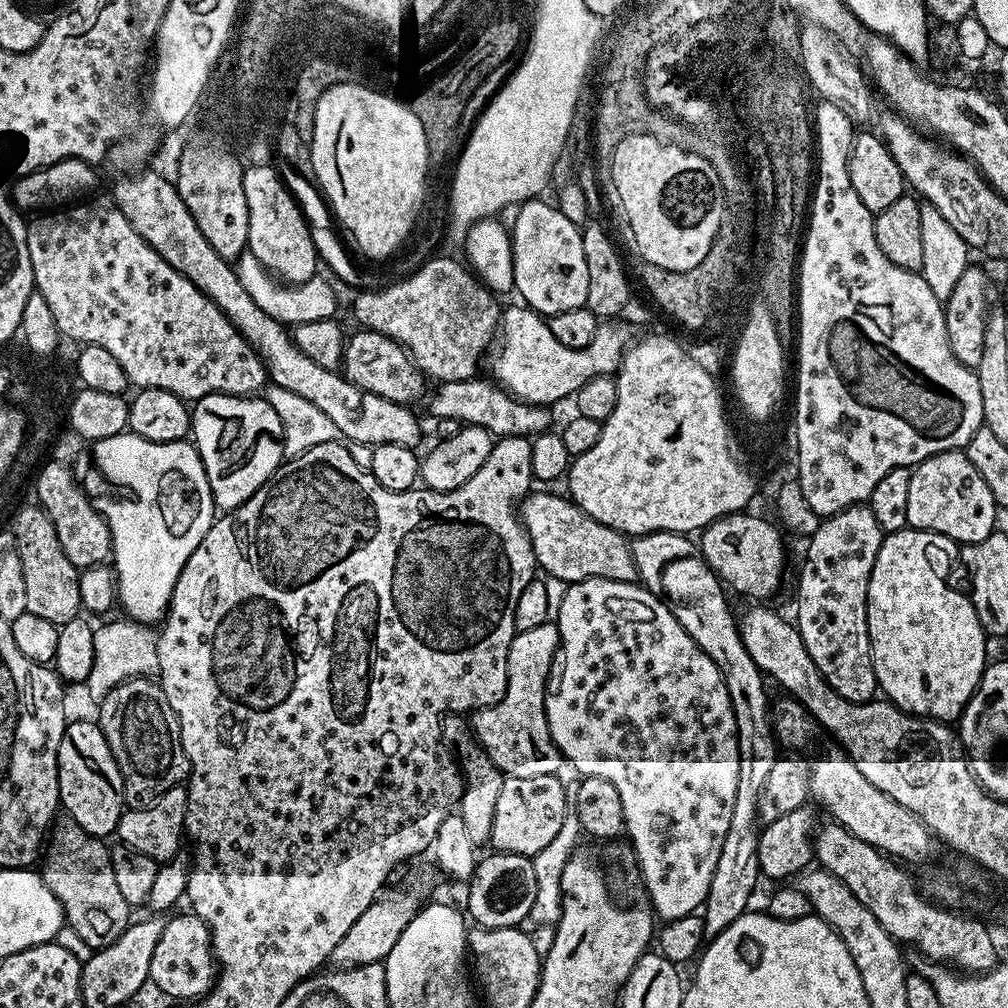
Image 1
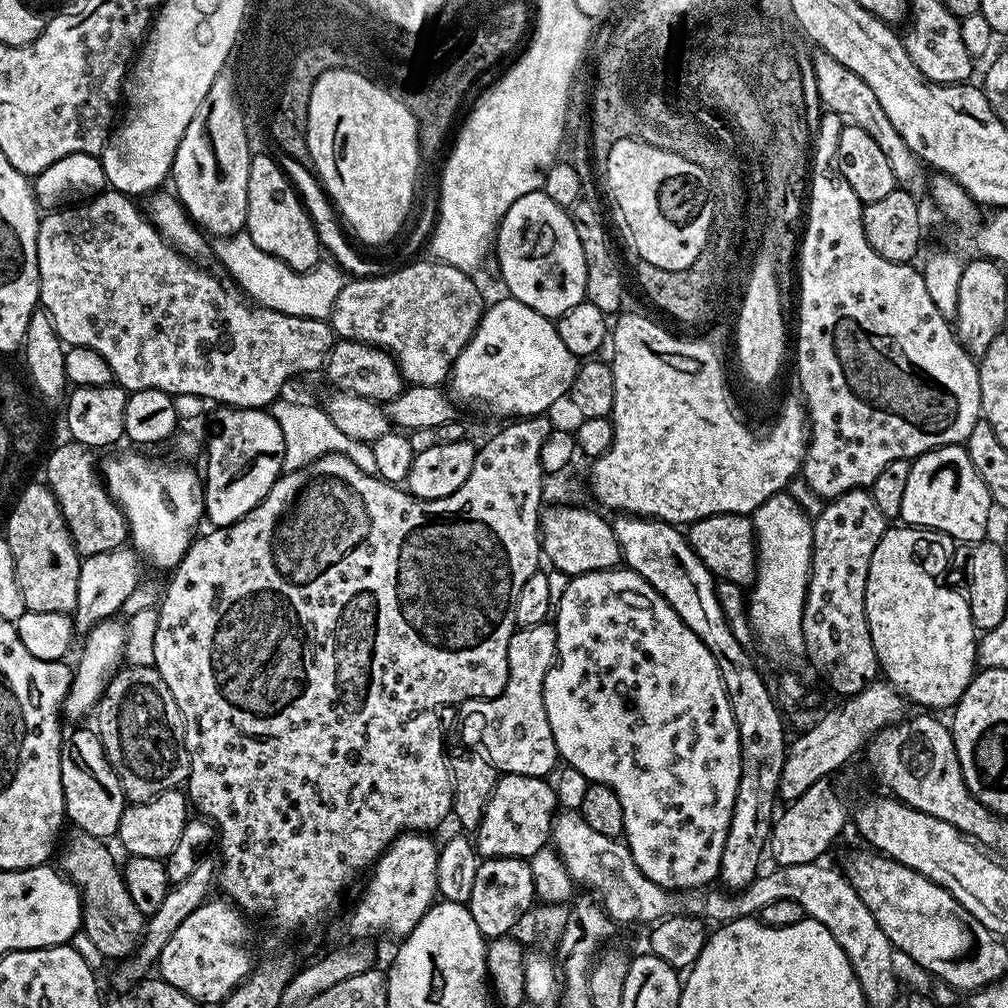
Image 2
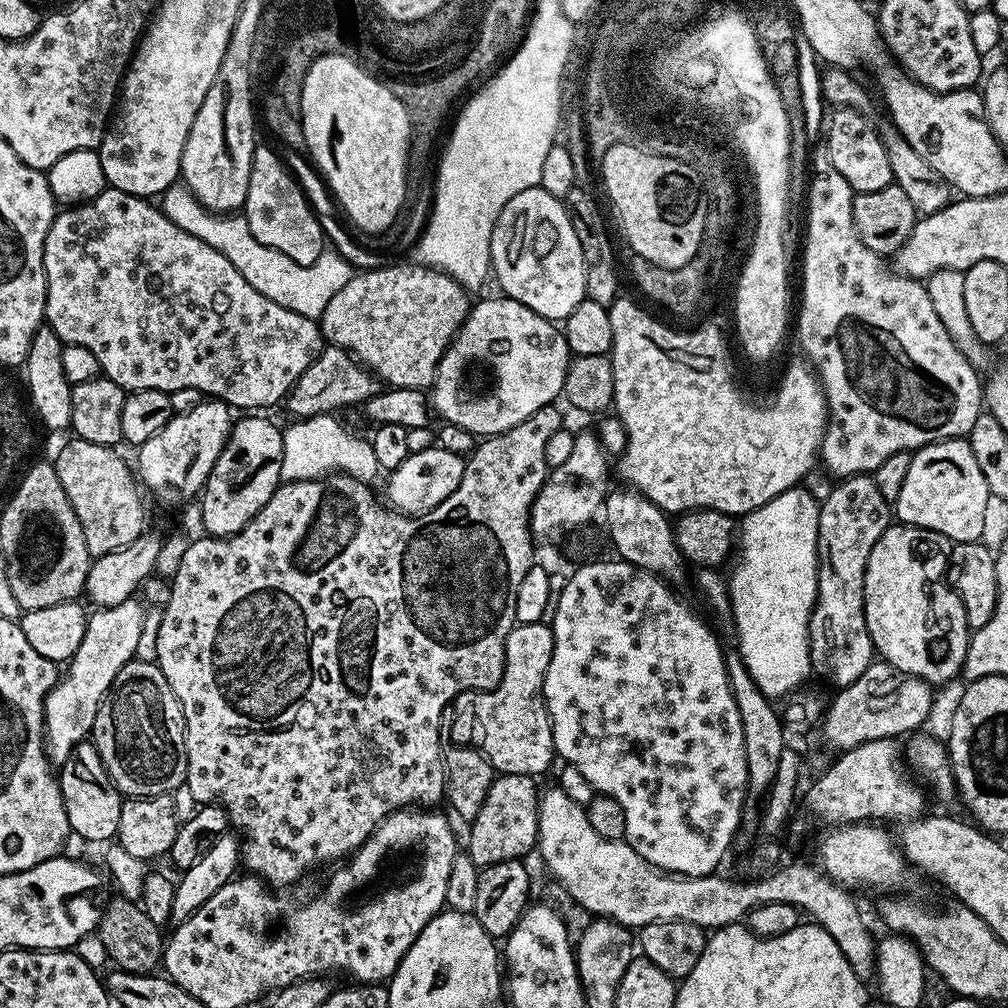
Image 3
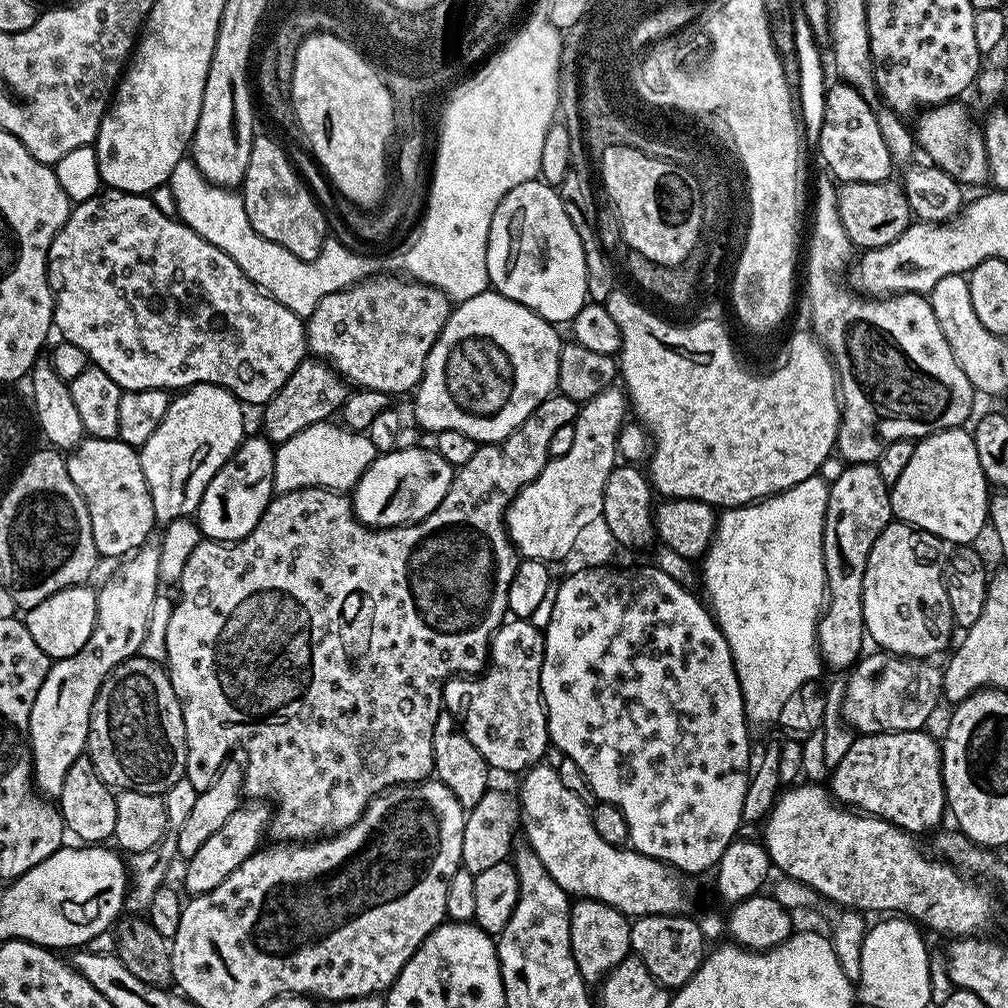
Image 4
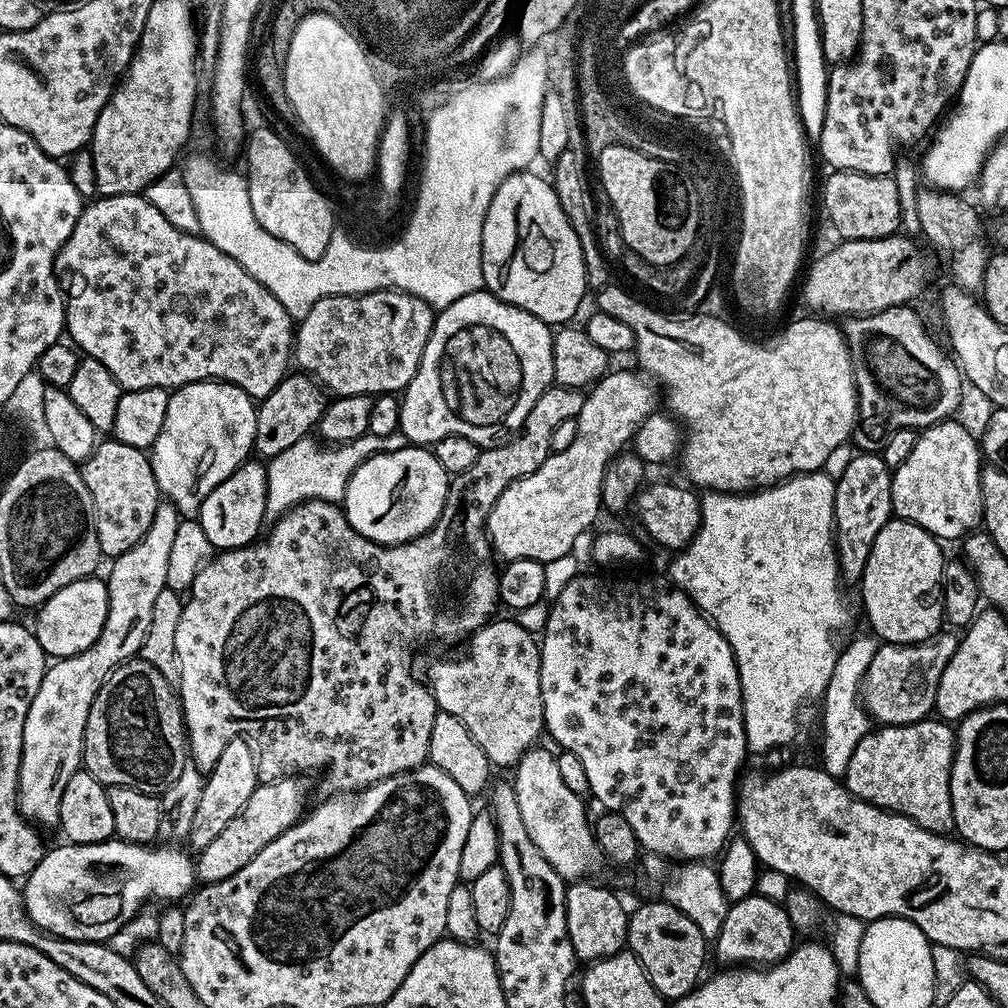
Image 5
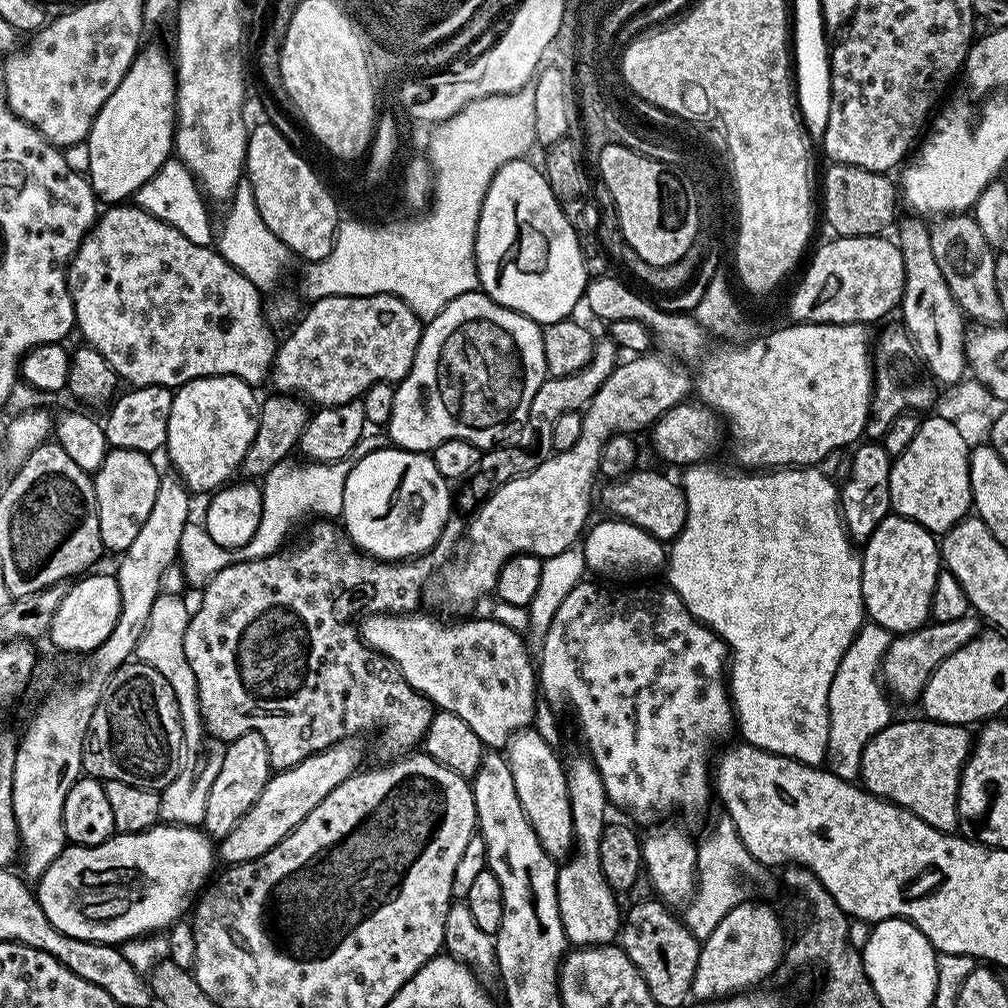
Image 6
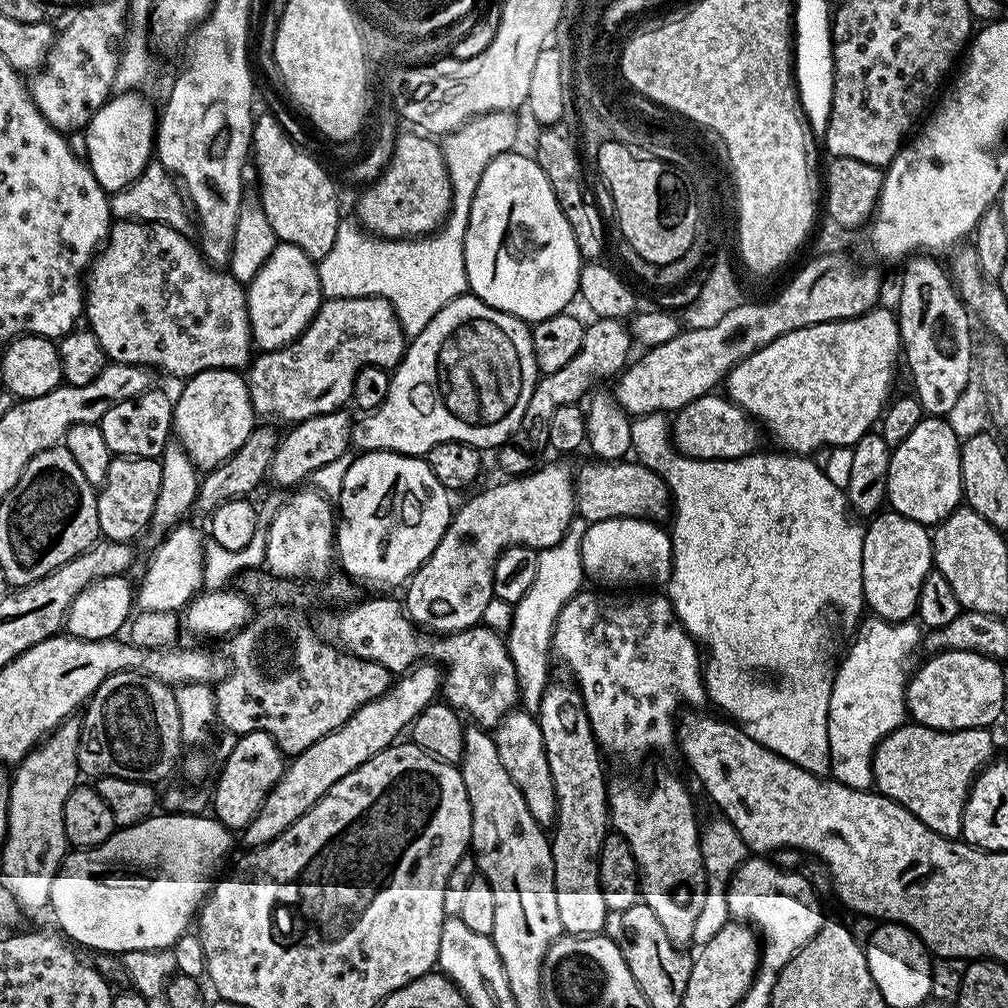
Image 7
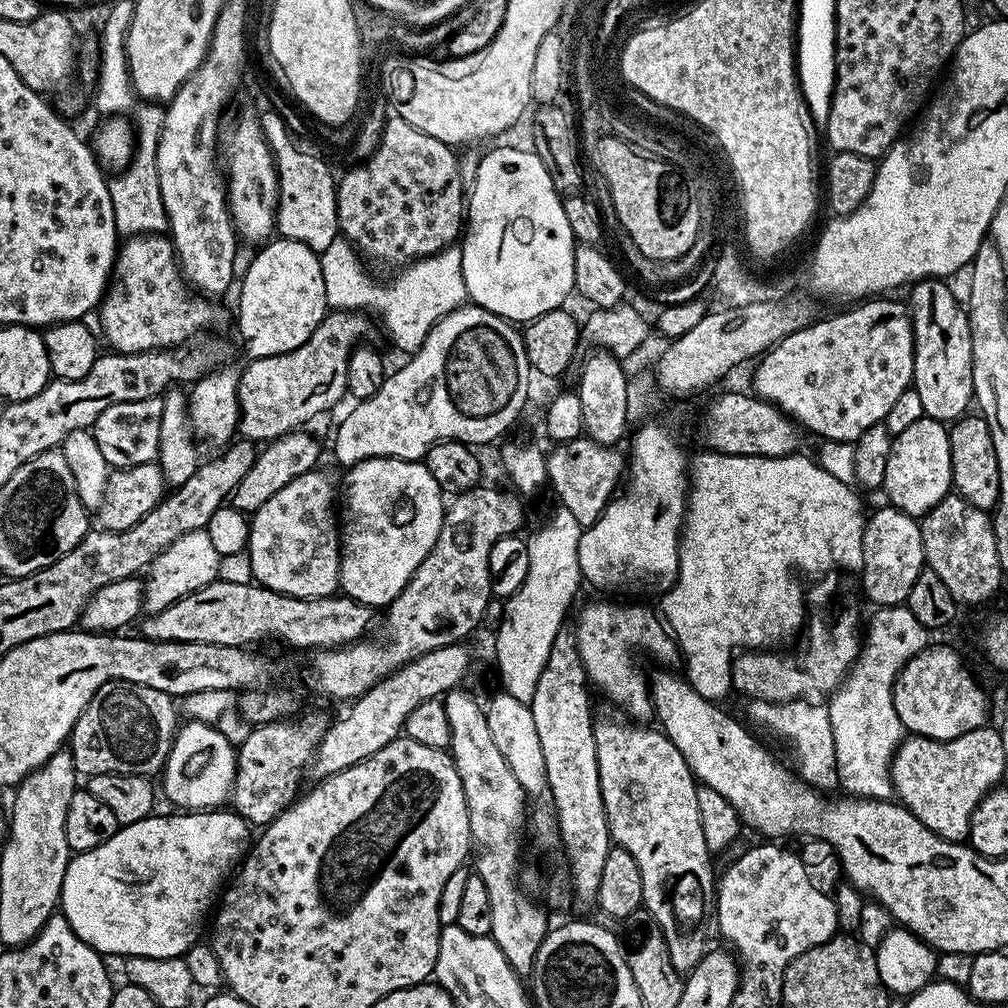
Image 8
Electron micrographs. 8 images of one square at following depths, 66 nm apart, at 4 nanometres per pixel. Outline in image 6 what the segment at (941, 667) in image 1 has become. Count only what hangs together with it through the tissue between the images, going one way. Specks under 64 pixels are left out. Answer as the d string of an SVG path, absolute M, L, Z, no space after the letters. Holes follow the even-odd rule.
M890 514L878 522L863 548L860 581L867 619L893 634L915 632L929 623L934 582L942 571L937 537L918 522Z

